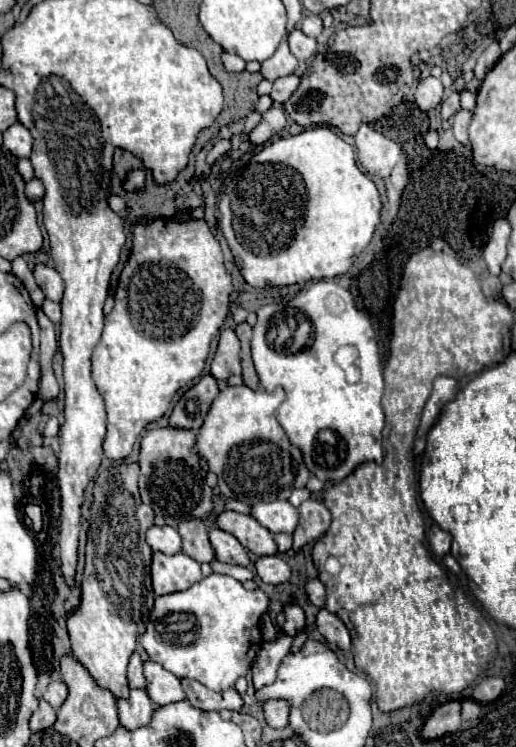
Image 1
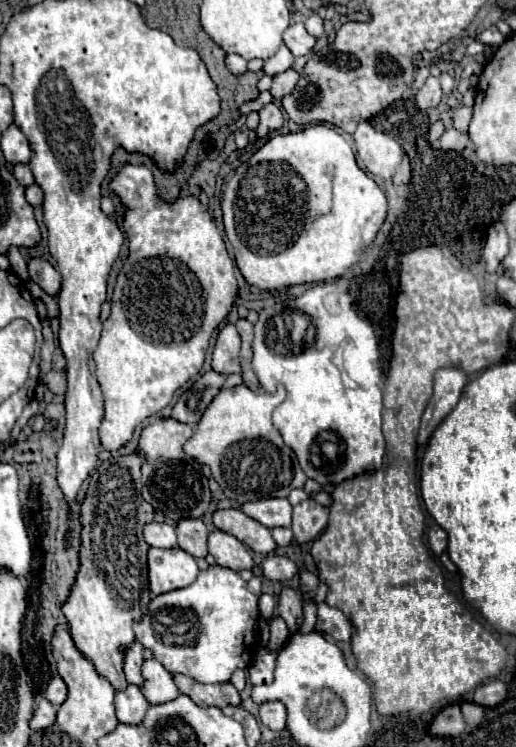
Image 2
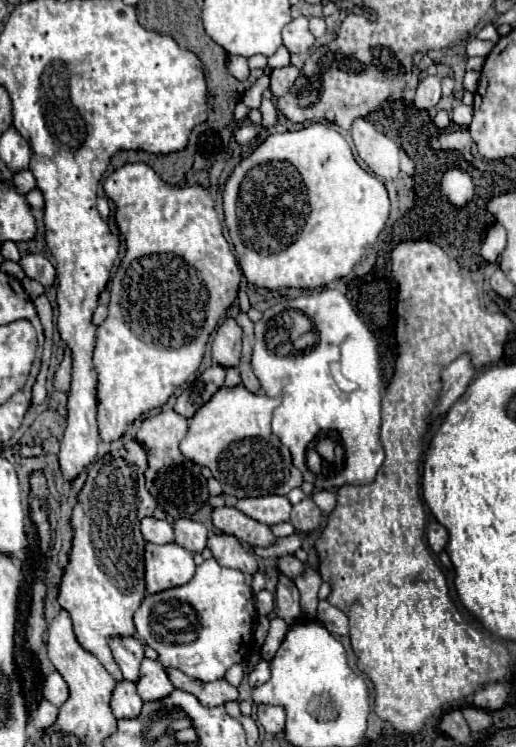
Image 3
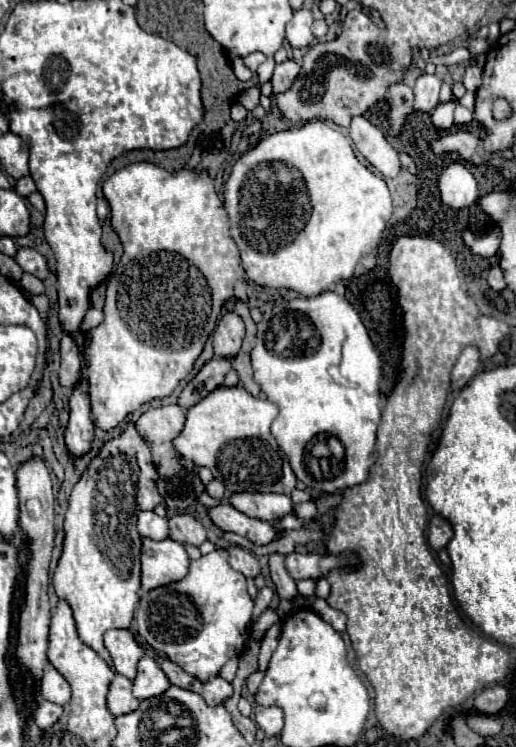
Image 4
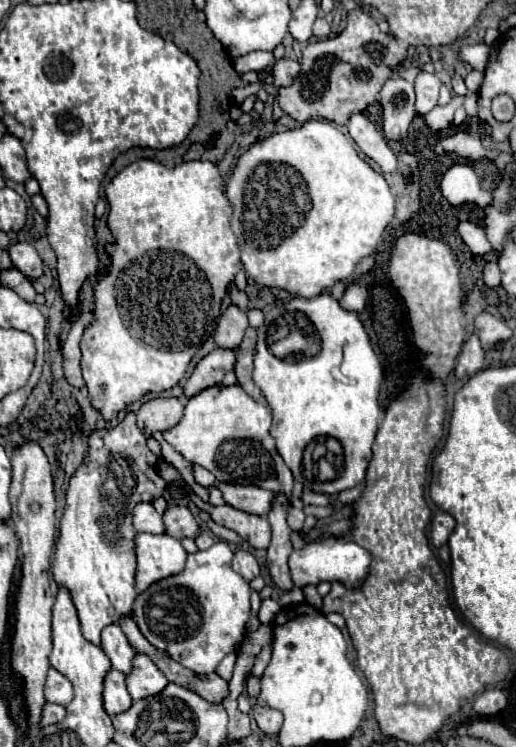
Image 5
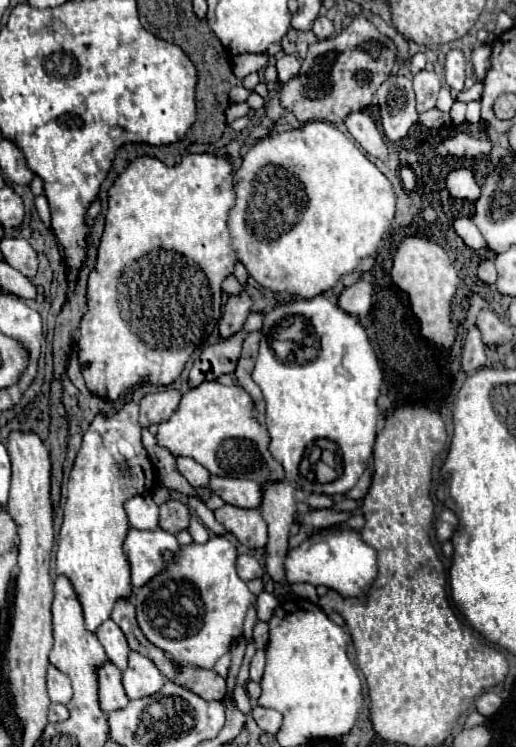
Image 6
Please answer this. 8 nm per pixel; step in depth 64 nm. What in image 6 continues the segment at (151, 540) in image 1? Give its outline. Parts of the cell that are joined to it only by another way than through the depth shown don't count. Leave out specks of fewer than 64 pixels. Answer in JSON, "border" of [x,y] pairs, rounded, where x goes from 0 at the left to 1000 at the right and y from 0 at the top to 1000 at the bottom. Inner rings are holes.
{"border":[[[267,661],[240,672],[240,683],[248,688],[252,704],[267,710],[306,707],[306,677],[298,675],[291,661]]]}

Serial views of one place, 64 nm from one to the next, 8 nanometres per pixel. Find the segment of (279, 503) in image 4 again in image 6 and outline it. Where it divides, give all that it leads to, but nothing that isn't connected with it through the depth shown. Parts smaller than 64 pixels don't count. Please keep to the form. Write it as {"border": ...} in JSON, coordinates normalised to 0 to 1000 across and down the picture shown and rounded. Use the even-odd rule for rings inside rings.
{"border":[[[407,635],[403,653],[422,661],[438,675],[461,680],[500,680],[504,677],[504,648],[481,640],[446,640],[446,637],[415,637]]]}

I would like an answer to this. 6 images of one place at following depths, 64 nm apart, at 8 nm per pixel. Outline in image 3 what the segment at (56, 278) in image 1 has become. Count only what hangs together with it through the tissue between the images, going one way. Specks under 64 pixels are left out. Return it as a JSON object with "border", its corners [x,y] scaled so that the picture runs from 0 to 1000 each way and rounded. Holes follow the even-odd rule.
{"border":[[[50,340],[50,343],[43,343],[39,356],[50,364],[50,369],[81,378],[89,386],[101,383],[105,375],[109,375],[105,356],[81,340]]]}

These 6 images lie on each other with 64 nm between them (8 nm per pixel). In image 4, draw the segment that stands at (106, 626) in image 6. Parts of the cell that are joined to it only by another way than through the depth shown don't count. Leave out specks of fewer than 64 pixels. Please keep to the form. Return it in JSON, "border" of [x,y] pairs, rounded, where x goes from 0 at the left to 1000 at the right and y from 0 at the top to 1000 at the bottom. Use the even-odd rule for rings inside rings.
{"border":[[[233,841],[209,843],[202,849],[202,865],[213,873],[225,900],[260,910],[264,889],[267,889],[271,878],[283,876],[283,870],[264,859],[260,849],[252,843],[233,843]]]}

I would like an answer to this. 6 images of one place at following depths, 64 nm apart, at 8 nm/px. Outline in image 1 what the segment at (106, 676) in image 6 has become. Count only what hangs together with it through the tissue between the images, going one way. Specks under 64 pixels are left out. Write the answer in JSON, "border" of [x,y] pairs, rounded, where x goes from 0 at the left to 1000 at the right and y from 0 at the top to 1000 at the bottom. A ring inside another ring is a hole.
{"border":[[[256,921],[248,934],[229,937],[233,969],[248,977],[287,969],[287,964],[295,961],[295,953],[298,953],[298,942],[287,937],[283,924]]]}

